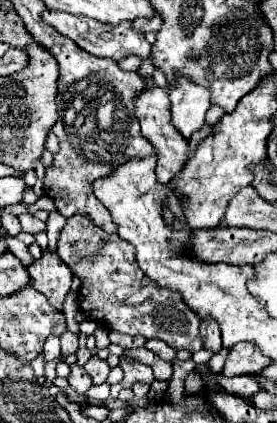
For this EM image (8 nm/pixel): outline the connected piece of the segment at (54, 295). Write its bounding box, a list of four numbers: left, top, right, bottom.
[27,249,73,311]

